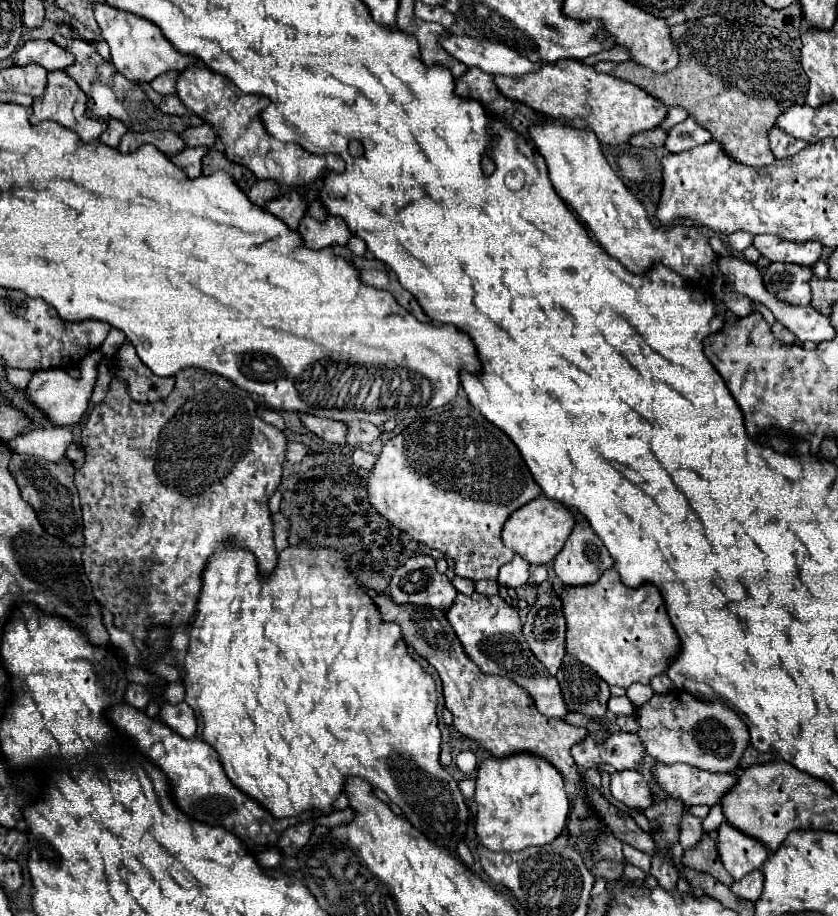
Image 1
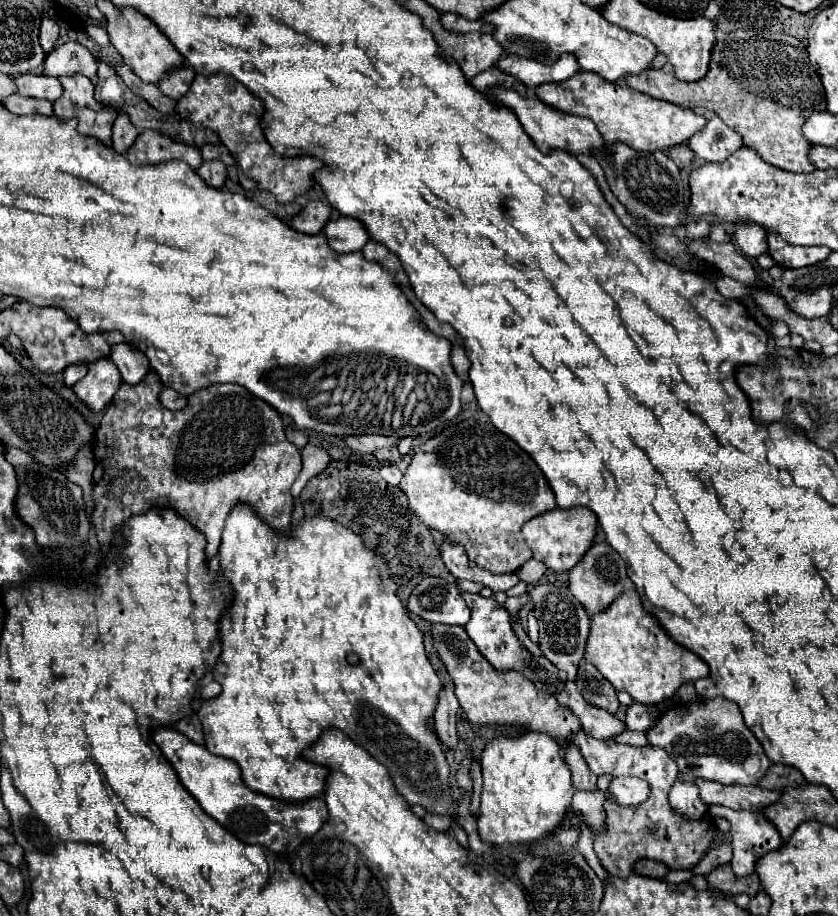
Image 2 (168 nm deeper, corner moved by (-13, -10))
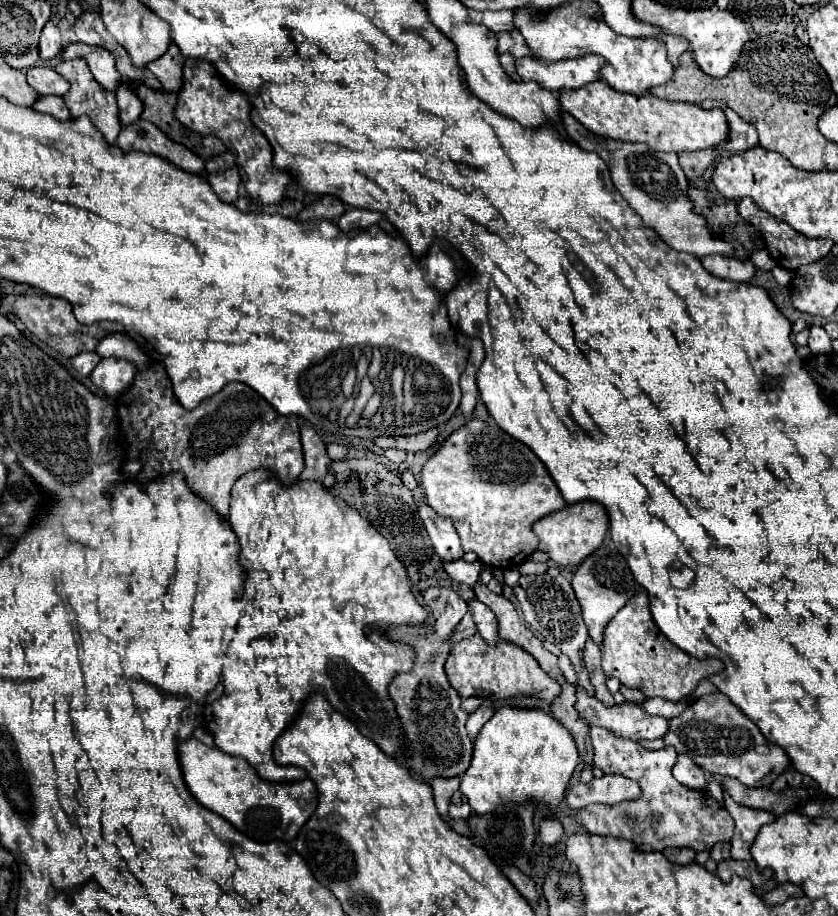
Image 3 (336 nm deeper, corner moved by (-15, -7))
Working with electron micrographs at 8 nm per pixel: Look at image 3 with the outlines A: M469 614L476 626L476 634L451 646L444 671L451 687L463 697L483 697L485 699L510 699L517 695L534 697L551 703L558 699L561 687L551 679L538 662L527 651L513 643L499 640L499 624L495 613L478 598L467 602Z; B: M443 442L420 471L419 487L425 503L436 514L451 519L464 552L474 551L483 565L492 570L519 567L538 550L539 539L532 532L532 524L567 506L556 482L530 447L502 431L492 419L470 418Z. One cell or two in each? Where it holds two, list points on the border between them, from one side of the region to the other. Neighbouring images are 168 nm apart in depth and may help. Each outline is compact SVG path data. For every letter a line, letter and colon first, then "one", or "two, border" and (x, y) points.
A: two, border (476, 634), (488, 645), (494, 645), (499, 641)
B: one

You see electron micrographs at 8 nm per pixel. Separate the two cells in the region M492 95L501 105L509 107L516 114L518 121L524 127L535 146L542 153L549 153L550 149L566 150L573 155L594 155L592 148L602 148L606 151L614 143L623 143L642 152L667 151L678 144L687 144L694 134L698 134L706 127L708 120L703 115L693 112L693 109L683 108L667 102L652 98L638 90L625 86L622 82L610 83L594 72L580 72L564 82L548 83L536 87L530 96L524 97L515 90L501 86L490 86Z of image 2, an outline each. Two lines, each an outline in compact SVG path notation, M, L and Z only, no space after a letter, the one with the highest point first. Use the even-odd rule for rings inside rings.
M580 72L564 82L540 85L533 94L566 114L589 118L597 126L606 145L623 143L642 152L667 151L678 144L687 144L708 123L693 109L652 98L622 82L610 83L594 72Z
M490 86L492 95L495 96L497 102L501 105L509 107L516 114L518 121L524 127L524 132L529 136L535 146L542 153L549 153L550 149L566 150L567 153L573 155L587 154L594 155L595 151L592 148L602 148L608 150L608 145L605 144L597 126L589 118L566 114L561 110L549 106L542 102L535 94L524 97L515 90L506 89L501 86Z

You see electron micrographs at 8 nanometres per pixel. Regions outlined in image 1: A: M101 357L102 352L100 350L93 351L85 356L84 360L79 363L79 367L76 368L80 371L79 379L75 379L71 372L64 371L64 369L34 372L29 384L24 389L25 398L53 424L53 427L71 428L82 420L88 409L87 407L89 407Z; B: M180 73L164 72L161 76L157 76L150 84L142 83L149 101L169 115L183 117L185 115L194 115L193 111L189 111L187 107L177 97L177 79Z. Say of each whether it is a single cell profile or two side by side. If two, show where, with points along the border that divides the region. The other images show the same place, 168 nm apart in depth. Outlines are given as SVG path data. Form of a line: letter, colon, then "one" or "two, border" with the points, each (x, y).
A: one
B: two, border (150, 84), (161, 95), (176, 95)

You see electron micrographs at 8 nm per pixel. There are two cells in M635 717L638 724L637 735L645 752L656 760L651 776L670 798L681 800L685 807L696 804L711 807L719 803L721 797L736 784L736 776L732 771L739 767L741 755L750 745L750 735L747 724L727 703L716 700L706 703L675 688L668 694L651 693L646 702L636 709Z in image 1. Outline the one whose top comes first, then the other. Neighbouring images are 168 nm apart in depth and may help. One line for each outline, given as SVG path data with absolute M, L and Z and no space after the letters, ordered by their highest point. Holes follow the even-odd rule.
M673 689L668 694L651 693L646 702L636 709L637 735L646 754L663 764L687 764L694 768L718 773L732 773L739 767L741 755L750 745L747 724L727 703L710 703Z
M656 761L651 769L651 776L655 780L656 785L666 792L667 796L677 800L685 807L694 806L696 804L706 804L708 807L714 806L721 801L721 797L736 784L736 776L732 773L718 773L694 768L687 764L672 764L667 765Z

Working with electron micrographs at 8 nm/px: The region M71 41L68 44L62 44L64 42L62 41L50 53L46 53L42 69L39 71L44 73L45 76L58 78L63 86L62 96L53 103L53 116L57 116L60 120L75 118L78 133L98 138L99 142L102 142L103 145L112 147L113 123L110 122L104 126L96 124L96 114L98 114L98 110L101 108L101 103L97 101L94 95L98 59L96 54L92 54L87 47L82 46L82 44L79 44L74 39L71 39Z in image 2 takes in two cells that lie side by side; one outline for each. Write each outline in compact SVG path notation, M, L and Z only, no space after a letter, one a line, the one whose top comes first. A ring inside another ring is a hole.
M71 39L72 42L58 43L54 50L46 53L42 69L39 72L45 76L61 78L71 74L83 74L92 83L97 81L97 57L87 47Z
M83 74L61 76L59 80L63 86L63 93L53 103L53 116L57 116L60 120L75 118L78 133L98 138L103 145L112 147L113 123L104 126L96 124L96 114L101 108L101 103L94 95L95 83Z

